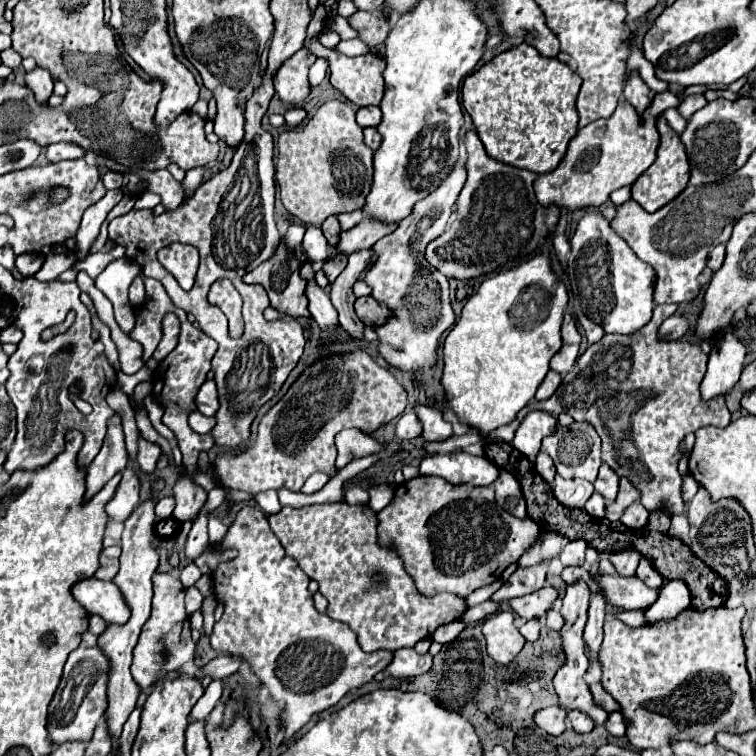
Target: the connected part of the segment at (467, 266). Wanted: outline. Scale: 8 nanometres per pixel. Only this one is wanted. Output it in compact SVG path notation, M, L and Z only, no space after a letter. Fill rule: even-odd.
M474 129L466 133L464 147L468 153L468 179L456 201L456 211L462 211L462 217L456 217L456 221L448 225L444 235L428 245L428 263L446 277L458 281L506 271L516 267L518 263L528 261L530 255L538 251L540 241L544 243L550 229L558 225L560 217L556 211L544 209L536 201L532 189L536 175L532 171L516 169L488 157Z

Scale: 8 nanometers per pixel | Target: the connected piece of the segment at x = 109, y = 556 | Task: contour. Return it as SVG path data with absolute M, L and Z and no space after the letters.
M118 545L102 549L102 553L100 553L100 567L98 567L98 571L94 575L100 577L100 579L110 581L112 575L116 575L116 571L118 571L118 557L120 557L120 547Z

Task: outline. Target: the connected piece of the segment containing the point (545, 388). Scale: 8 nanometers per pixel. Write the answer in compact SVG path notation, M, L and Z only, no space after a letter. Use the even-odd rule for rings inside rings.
M550 371L548 375L546 375L546 379L544 379L544 383L538 387L538 391L536 391L536 395L534 395L534 399L536 401L546 401L546 399L550 399L550 395L558 389L558 385L560 385L560 375L558 373L554 373L554 371Z

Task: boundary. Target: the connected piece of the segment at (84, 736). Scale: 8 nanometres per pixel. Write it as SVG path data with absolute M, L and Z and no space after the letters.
M78 647L68 655L64 665L64 673L60 685L52 697L48 709L48 737L54 745L62 745L66 741L82 741L88 743L92 739L92 731L104 715L104 683L108 675L108 661L100 655L98 647Z

